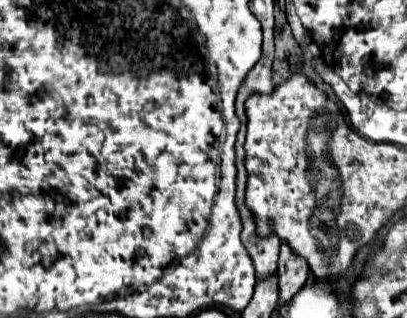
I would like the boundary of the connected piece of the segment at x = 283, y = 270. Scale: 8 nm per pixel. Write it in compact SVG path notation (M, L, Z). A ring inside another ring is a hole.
M281 242L281 254L279 254L279 302L289 302L305 284L307 276L303 272L309 272L309 264L305 258L297 256L287 242Z

